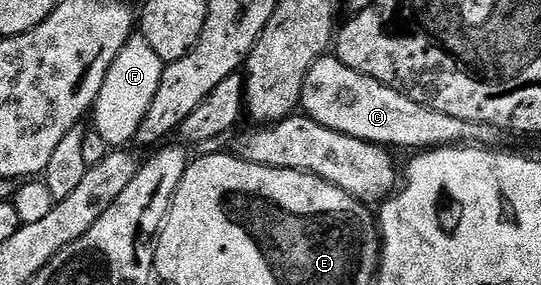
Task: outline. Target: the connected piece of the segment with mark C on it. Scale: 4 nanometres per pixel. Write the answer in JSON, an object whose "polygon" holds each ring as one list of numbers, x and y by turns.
{"polygon":[[325,56,317,58,312,67,306,72,306,80,304,81,304,87,302,88,302,96,300,97,300,106,303,113,307,117,312,118,318,124,322,124,326,128,330,128,334,132,342,132,346,136,354,136,358,140,366,140,372,142,375,146,382,146,385,148,393,148,397,146,400,150,408,150,407,152,419,152,425,148,435,148,445,144,479,144,489,148,496,148,501,145,500,142,503,138,506,138,505,131,501,130,499,126,494,124,486,124,485,122,471,122,470,120,458,120,454,116,446,116,446,112,434,112,434,108,426,108,422,104,418,104,414,100,410,100,410,96,402,96,402,92,394,92,394,88,390,88,386,84,382,84,378,80,374,80,370,76,366,76,362,72,354,72,354,68,346,68,346,64,342,64,335,56]]}

